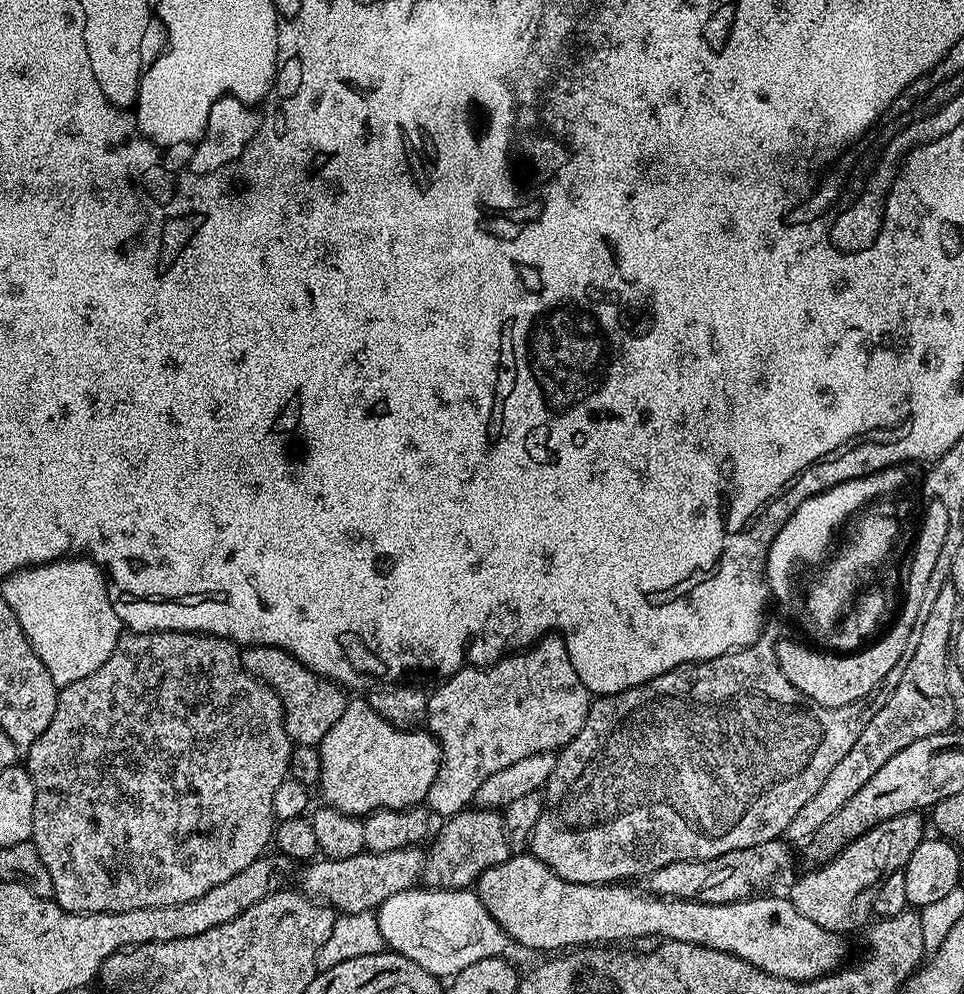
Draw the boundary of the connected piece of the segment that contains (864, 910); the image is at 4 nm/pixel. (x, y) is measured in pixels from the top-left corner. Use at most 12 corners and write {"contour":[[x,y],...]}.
{"contour":[[907,812],[876,824],[786,892],[814,926],[849,934],[926,838]]}

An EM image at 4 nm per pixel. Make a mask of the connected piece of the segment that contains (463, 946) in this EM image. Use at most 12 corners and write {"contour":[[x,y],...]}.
{"contour":[[407,888],[385,945],[437,978],[510,947],[472,890]]}

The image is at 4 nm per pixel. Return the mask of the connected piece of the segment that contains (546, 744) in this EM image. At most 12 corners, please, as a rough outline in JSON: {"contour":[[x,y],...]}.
{"contour":[[558,634],[431,689],[440,743],[427,807],[586,722],[590,693]]}

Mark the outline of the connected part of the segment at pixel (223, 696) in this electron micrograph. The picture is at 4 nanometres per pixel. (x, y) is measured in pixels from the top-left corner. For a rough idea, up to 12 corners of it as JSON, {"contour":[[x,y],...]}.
{"contour":[[125,631],[30,746],[67,912],[202,898],[269,851],[282,702]]}

